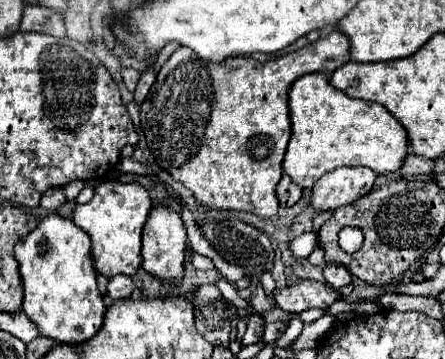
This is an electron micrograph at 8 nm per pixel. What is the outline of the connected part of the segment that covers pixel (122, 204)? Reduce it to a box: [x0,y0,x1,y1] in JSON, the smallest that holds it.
[73,181,153,277]

